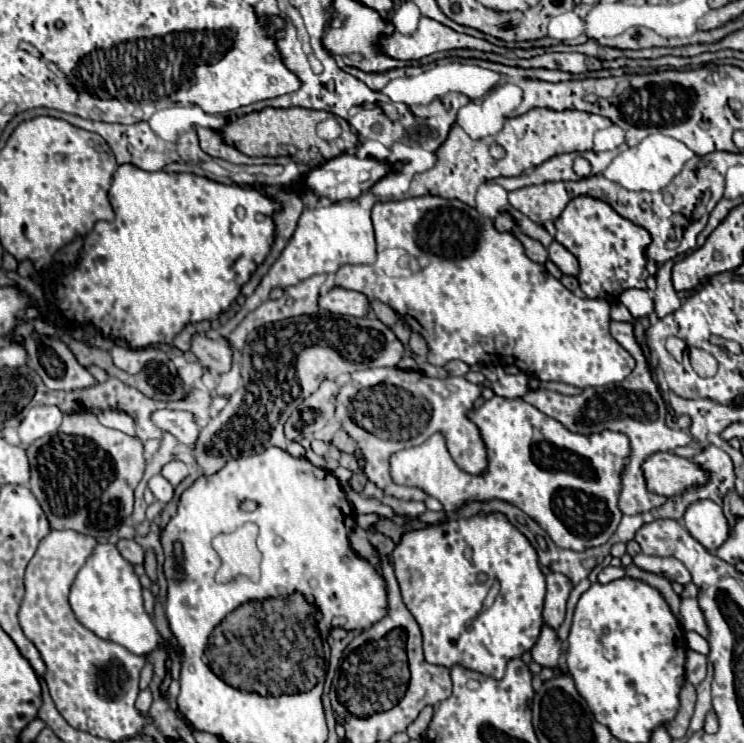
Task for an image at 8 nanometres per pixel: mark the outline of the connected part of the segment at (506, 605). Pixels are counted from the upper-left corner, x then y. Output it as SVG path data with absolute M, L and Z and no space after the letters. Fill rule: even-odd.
M500 512L476 514L472 518L456 520L446 518L440 524L428 524L426 528L408 530L396 544L392 558L404 604L422 630L424 656L428 662L448 668L454 664L462 664L464 668L500 680L504 676L506 662L512 658L520 658L536 644L538 634L544 626L542 608L546 596L546 580L540 572L534 546ZM494 584L502 588L496 594L492 606L486 608L484 600Z

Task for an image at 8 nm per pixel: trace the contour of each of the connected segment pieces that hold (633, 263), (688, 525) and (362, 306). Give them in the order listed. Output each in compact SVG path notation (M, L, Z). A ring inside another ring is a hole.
M576 196L566 204L564 212L554 220L556 236L564 248L568 248L580 260L578 282L588 298L614 300L628 288L646 288L646 246L650 234L634 222L618 216L606 202L592 196Z
M696 500L684 512L684 528L710 552L718 550L728 538L728 520L712 500Z
M334 288L328 294L322 294L318 300L320 308L340 314L340 316L366 316L370 312L370 302L362 292L346 290L346 288Z

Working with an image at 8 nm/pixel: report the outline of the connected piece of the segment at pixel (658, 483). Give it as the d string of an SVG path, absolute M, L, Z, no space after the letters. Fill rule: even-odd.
M656 452L642 462L642 476L646 476L646 488L652 494L674 496L694 484L704 484L708 474L692 464L688 458L680 458L672 452Z

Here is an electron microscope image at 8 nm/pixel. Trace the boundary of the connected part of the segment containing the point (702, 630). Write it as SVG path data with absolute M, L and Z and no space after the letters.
M684 598L680 602L680 616L682 616L684 630L694 630L694 632L698 632L704 638L708 636L706 620L704 620L704 614L702 614L696 598Z

